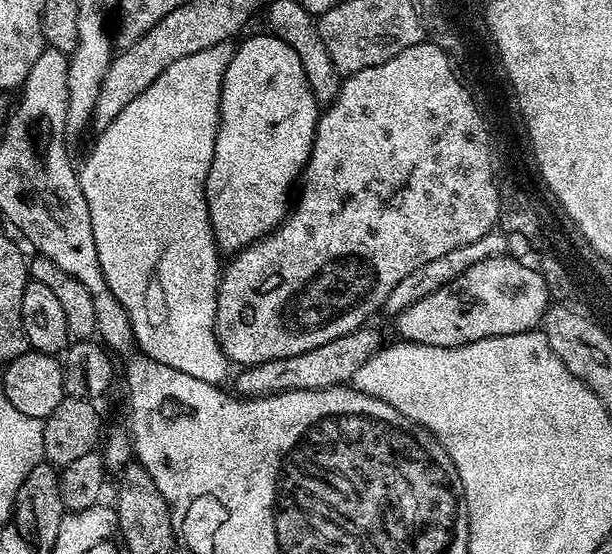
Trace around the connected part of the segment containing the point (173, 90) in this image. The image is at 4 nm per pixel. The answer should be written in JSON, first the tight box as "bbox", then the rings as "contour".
{"bbox":[79,42,234,384],"contour":[[[220,42],[203,52],[195,52],[195,56],[183,56],[183,60],[175,60],[151,88],[147,88],[123,112],[107,124],[107,128],[96,135],[97,143],[93,151],[85,158],[85,163],[80,163],[79,177],[83,196],[87,196],[87,208],[91,208],[91,228],[95,232],[95,252],[99,252],[99,268],[103,268],[103,276],[119,302],[127,312],[133,329],[133,340],[136,349],[153,358],[159,364],[167,364],[167,368],[179,368],[179,372],[187,372],[187,376],[195,376],[195,380],[203,380],[214,384],[224,383],[228,376],[231,363],[221,351],[221,345],[217,340],[217,334],[213,331],[215,324],[215,308],[217,307],[217,283],[221,277],[223,264],[219,257],[217,241],[211,228],[211,220],[207,212],[207,200],[205,199],[205,181],[207,172],[211,168],[211,160],[215,150],[217,139],[217,124],[221,119],[219,112],[219,100],[221,99],[221,84],[227,70],[227,64],[231,60],[234,47],[229,42]]]}

